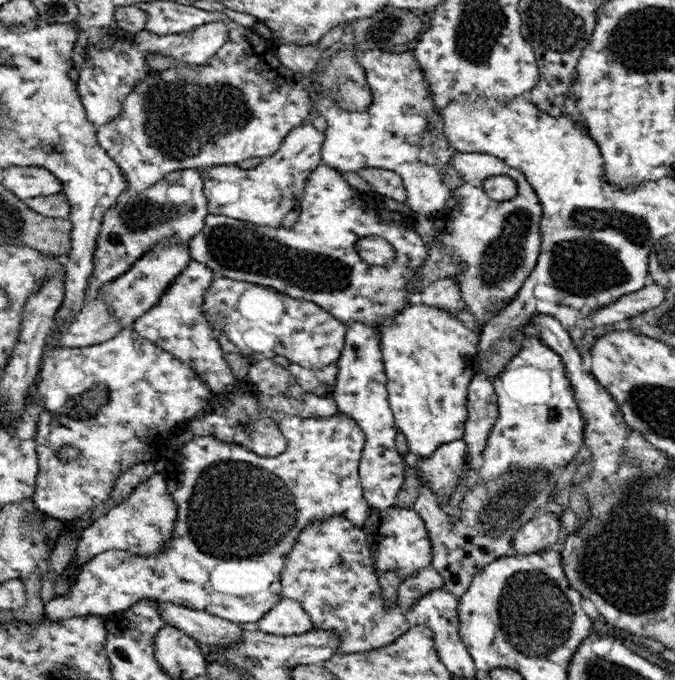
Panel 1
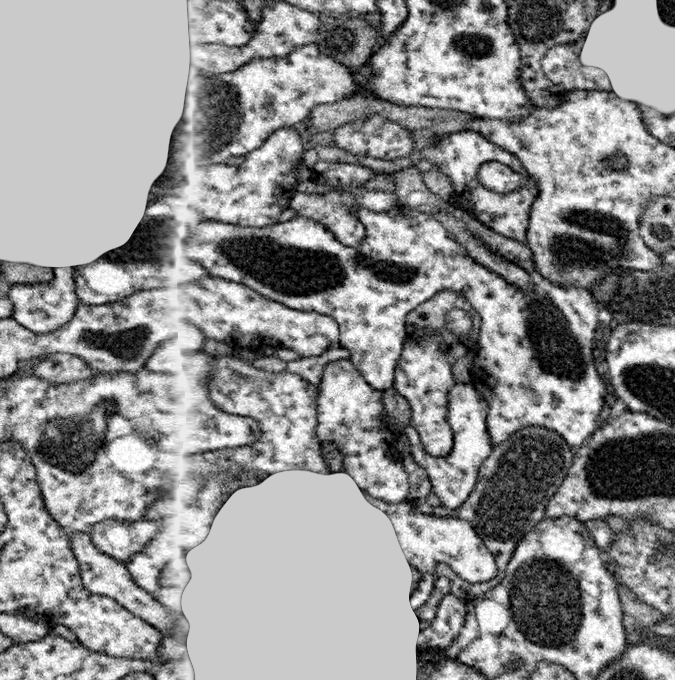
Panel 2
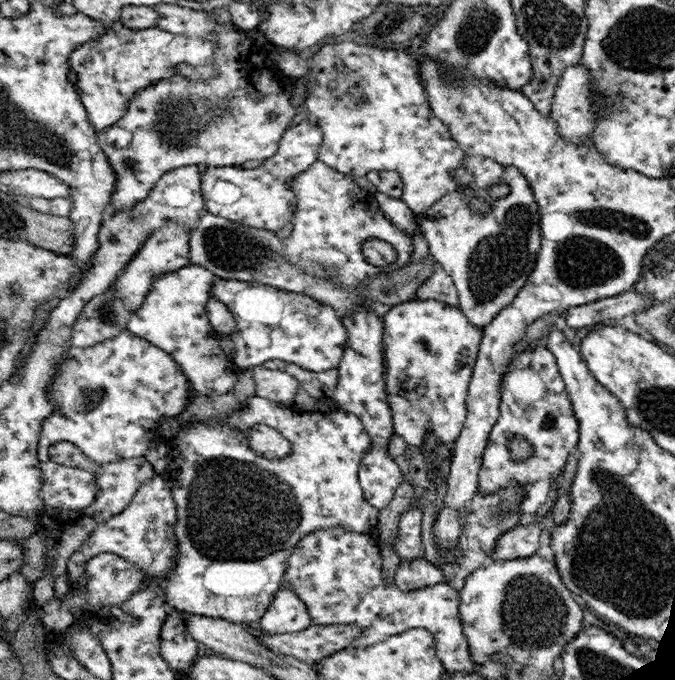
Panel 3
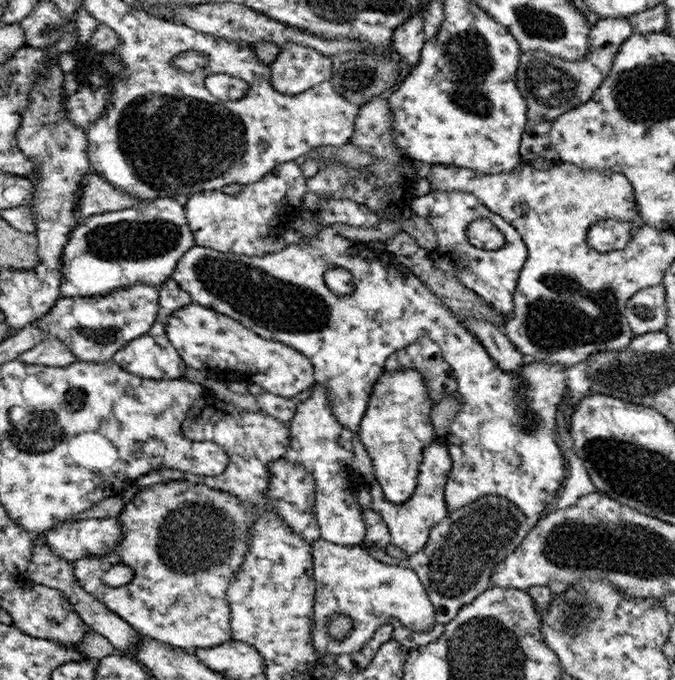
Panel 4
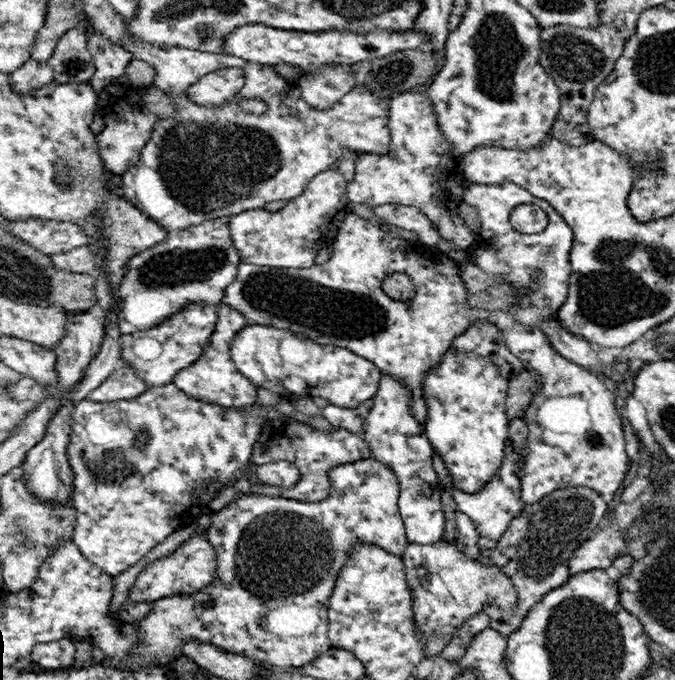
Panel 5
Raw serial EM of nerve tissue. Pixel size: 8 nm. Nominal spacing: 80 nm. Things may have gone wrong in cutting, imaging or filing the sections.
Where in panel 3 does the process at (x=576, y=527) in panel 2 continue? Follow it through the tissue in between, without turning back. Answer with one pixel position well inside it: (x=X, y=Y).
(x=518, y=615)

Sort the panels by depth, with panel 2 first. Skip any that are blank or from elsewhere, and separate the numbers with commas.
2, 4, 5, 1, 3

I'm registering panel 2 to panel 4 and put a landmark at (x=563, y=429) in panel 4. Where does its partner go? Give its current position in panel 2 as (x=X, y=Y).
(x=591, y=357)

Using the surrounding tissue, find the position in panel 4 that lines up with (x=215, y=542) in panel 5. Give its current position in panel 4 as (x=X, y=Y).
(x=131, y=517)

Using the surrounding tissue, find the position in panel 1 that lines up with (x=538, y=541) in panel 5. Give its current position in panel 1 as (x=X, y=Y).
(x=495, y=509)

